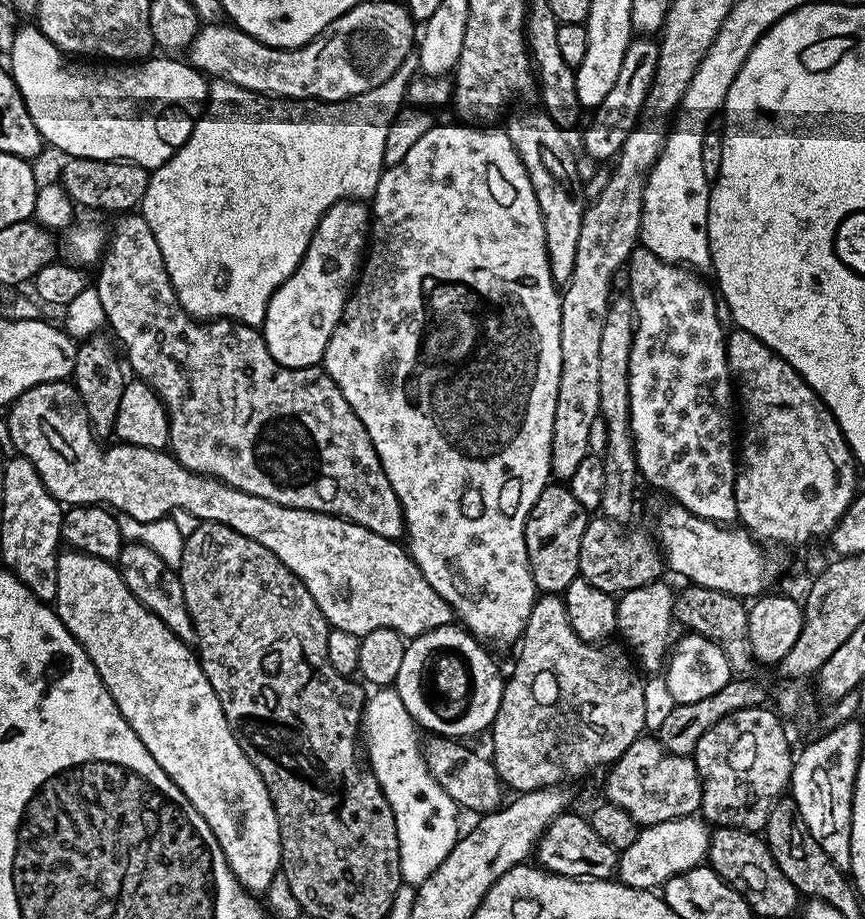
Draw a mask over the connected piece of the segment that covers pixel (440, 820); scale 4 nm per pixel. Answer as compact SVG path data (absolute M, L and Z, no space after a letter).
M384 686L384 687L381 687L379 690L376 690L373 692L376 692L376 693L374 693L373 696L371 693L371 695L369 695L367 697L365 709L362 713L362 726L363 726L365 735L366 735L366 740L367 740L367 736L368 736L368 758L372 762L372 772L374 775L376 775L376 776L373 776L374 783L376 783L377 786L379 786L379 788L381 788L382 791L384 791L384 793L386 794L386 802L390 802L390 810L394 810L394 822L398 826L398 854L400 855L400 878L401 878L401 881L403 881L403 883L408 886L418 886L422 882L426 882L426 878L430 878L430 874L434 874L434 870L438 870L438 866L442 866L442 862L446 862L446 854L450 854L450 850L454 850L454 846L456 845L456 841L459 840L462 835L462 827L460 828L460 816L459 816L459 814L461 815L461 813L458 811L458 806L454 802L454 798L450 798L450 794L446 794L446 790L442 790L442 786L438 786L438 782L434 778L434 774L430 774L430 770L428 769L428 767L426 766L426 762L424 761L424 749L422 747L422 739L420 740L419 734L421 735L421 733L418 731L418 725L417 725L416 721L413 720L412 715L410 713L408 713L408 711L406 710L406 706L402 706L402 698L396 693L395 687Z

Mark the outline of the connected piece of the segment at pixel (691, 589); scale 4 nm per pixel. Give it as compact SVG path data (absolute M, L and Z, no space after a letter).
M688 584L678 592L673 602L672 614L677 625L685 624L689 633L704 636L723 649L728 665L733 673L744 674L754 664L750 638L748 637L748 608L745 601L729 592L719 592L703 588L697 584Z

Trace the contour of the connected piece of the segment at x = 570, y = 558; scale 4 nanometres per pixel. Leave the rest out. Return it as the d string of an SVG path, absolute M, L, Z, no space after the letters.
M550 482L542 490L538 502L534 502L526 518L524 527L526 554L537 593L562 594L570 586L570 582L578 579L578 549L582 547L582 534L589 519L589 513L574 498L568 486L560 482Z

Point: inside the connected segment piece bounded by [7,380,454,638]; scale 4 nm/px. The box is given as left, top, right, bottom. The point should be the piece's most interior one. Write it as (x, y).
(362, 582)

